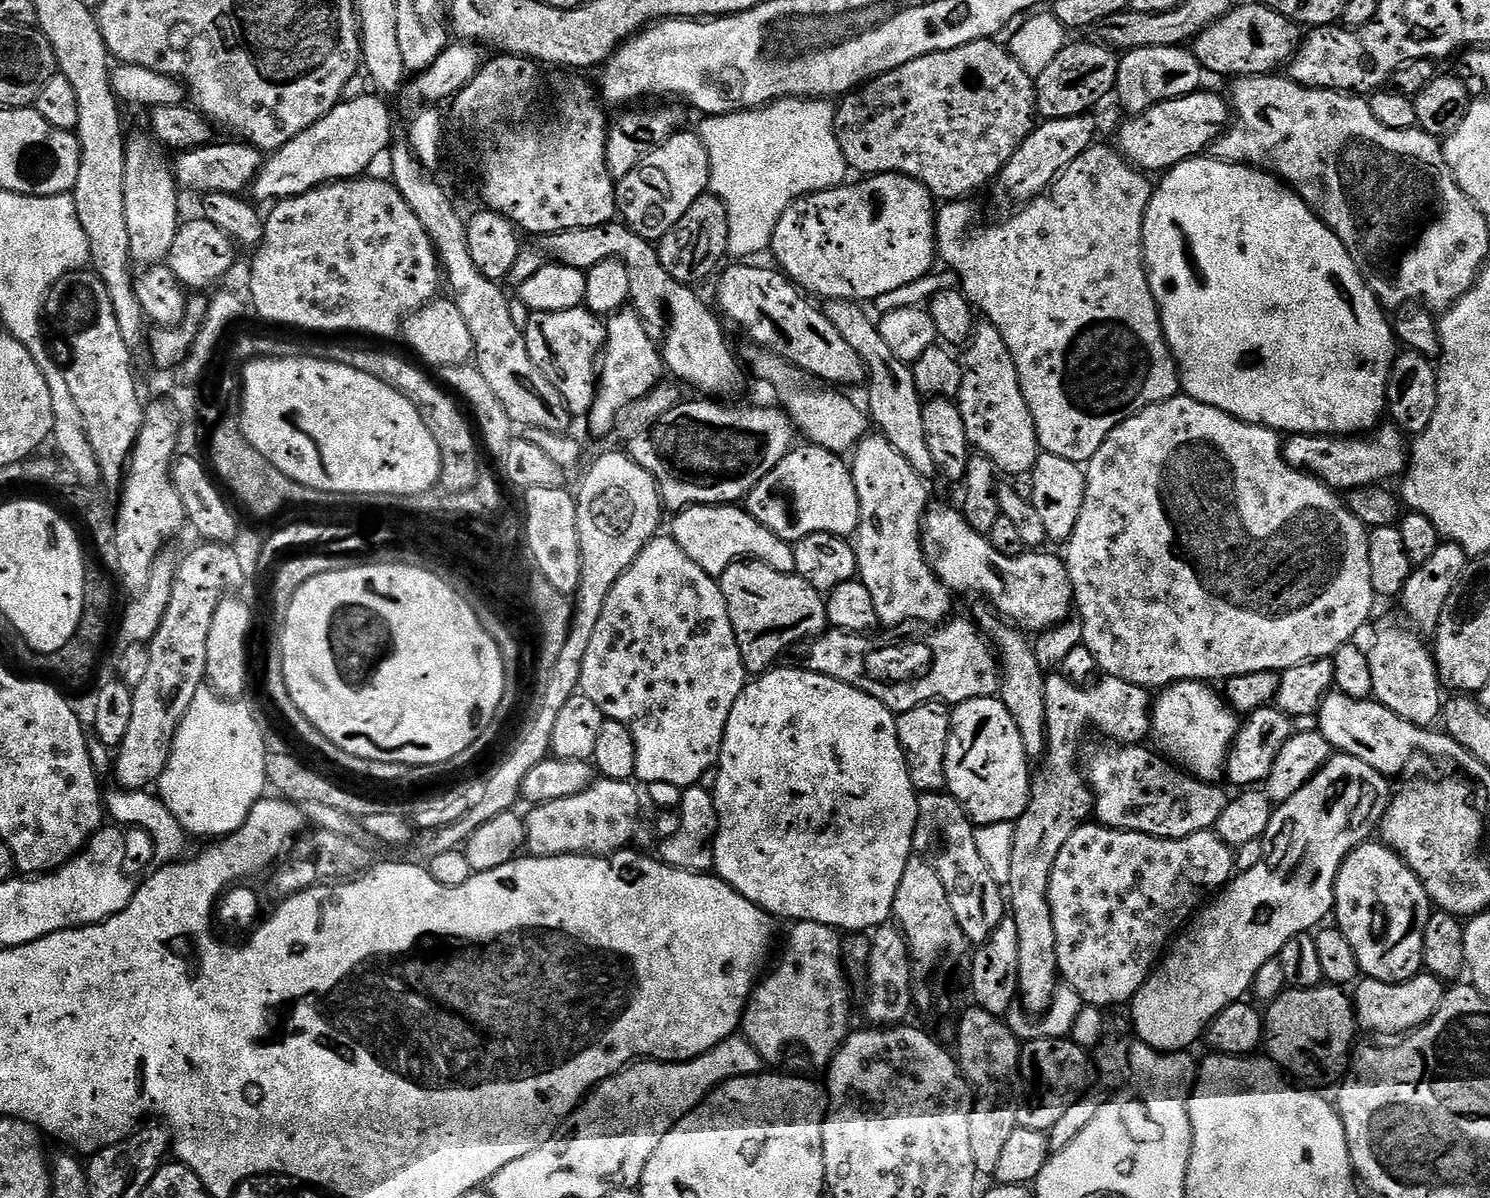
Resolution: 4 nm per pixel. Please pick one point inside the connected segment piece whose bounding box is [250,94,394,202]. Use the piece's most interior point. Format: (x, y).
(345, 142)

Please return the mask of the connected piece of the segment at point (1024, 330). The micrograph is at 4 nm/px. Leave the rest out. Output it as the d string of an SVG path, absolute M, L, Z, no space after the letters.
M1093 143L1081 156L1074 158L1074 162L1066 166L1064 173L1048 187L1043 196L1036 197L1015 214L1001 219L1004 220L1001 224L975 228L976 216L967 199L941 203L936 214L936 251L939 259L945 260L944 264L956 272L960 279L959 289L972 303L973 309L987 323L995 326L998 334L1002 334L1002 342L1006 342L1006 350L1010 350L1014 358L1026 406L1030 406L1030 414L1034 414L1034 426L1041 449L1049 456L1066 458L1066 462L1081 466L1087 465L1094 454L1098 454L1098 446L1102 446L1102 442L1106 442L1106 438L1119 424L1126 422L1126 418L1155 404L1173 400L1181 391L1180 370L1172 351L1168 349L1168 340L1160 321L1160 307L1156 304L1148 281L1148 269L1144 266L1144 215L1154 188L1151 183L1148 185L1149 177L1129 164L1115 147L1107 148L1100 143Z

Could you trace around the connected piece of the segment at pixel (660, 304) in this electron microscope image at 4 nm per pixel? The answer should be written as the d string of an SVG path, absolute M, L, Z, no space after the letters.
M609 222L602 226L590 226L589 228L575 228L574 230L566 230L565 232L554 232L545 235L543 240L543 251L558 264L587 270L598 266L598 262L602 262L603 260L618 259L624 263L626 274L630 274L630 294L628 295L628 299L631 307L638 313L641 322L644 323L644 329L652 337L660 338L660 335L664 335L664 344L662 340L664 364L671 375L673 372L677 376L673 376L677 381L683 382L685 385L688 383L690 387L697 388L700 391L697 393L703 394L708 398L732 396L743 386L745 369L742 367L738 356L738 361L736 361L736 356L732 353L732 348L728 345L727 338L724 337L725 325L722 323L721 317L715 311L712 313L700 301L700 296L696 293L697 289L695 287L678 282L674 278L670 278L670 274L666 274L666 266L662 266L660 253L653 241L642 238L623 222Z

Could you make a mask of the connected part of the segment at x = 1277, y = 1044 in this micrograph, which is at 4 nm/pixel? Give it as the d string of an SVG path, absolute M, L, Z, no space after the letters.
M1322 982L1317 988L1288 988L1267 1005L1263 1047L1275 1067L1285 1077L1293 1076L1288 1078L1297 1085L1312 1090L1319 1089L1319 1084L1335 1085L1349 1071L1358 1025L1353 997L1344 992L1343 987Z

